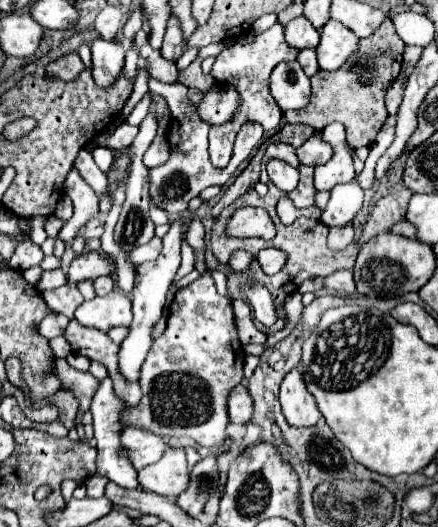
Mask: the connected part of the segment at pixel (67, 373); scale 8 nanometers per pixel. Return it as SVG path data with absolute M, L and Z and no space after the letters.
M61 358L55 360L53 368L59 374L63 388L73 390L75 396L79 398L79 402L81 402L81 410L79 410L76 418L77 426L81 423L83 412L89 410L89 406L91 406L91 396L95 396L95 388L99 388L99 380L93 374L89 374L89 372L79 372L79 370L71 368Z

